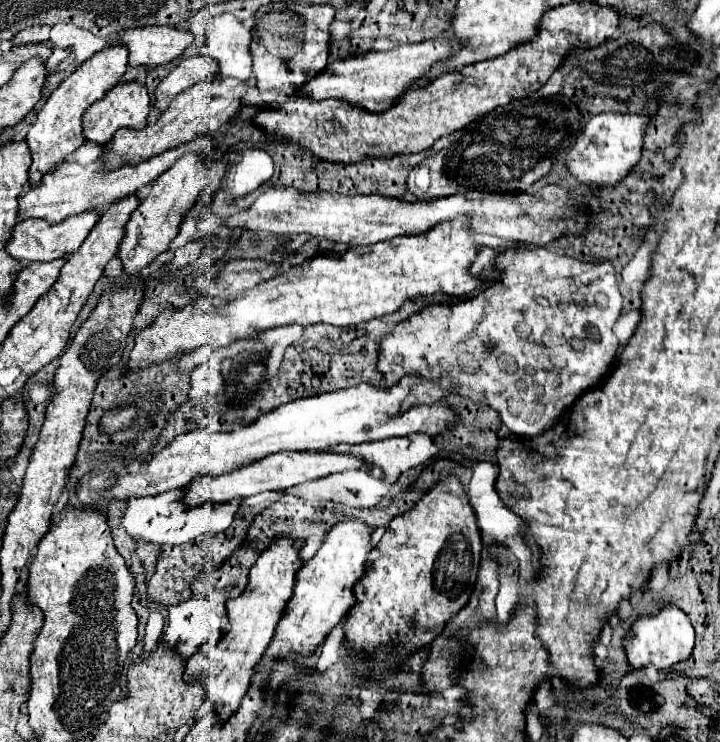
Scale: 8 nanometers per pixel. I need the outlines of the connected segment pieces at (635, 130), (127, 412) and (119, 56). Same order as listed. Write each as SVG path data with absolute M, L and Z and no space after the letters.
M648 104L644 116L604 112L592 116L576 138L574 148L566 154L566 168L582 184L616 186L640 160L642 136L648 124L648 114L656 112L656 104Z
M124 404L114 410L104 412L104 416L100 418L100 432L106 436L106 434L114 434L118 430L128 428L132 420L136 418L136 412L138 412L136 404Z
M108 46L106 50L96 52L90 60L80 64L76 72L72 72L66 80L60 82L60 86L48 96L44 108L38 112L36 122L32 130L28 132L26 140L32 152L32 164L30 164L30 184L38 182L42 174L50 170L52 164L60 162L66 158L66 154L78 150L84 144L82 136L82 116L84 112L100 100L120 78L124 76L128 66L128 48L126 46Z

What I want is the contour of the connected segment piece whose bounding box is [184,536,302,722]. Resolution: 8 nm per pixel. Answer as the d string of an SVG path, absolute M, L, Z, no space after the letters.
M280 536L270 542L266 550L260 552L256 564L250 568L248 576L248 586L244 592L236 598L230 598L226 602L228 610L228 620L230 620L230 630L222 636L220 644L212 650L206 650L204 644L200 650L186 660L186 670L184 670L184 680L188 684L202 684L206 692L206 700L200 708L200 716L206 712L214 712L220 722L226 722L238 708L240 702L250 688L250 678L254 676L254 668L260 662L262 654L266 652L276 624L284 616L286 604L294 592L294 582L296 582L296 570L300 568L300 552L296 548L296 540Z

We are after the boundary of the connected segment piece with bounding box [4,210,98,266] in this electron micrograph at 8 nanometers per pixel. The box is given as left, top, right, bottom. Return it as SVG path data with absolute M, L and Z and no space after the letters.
M90 210L90 212L84 212L84 214L78 214L78 216L72 216L72 218L66 218L64 222L52 226L48 222L42 222L38 218L28 218L24 222L18 222L14 228L12 228L12 234L4 246L6 254L10 254L14 260L18 260L22 266L26 262L52 262L56 258L62 258L62 256L68 256L72 252L76 252L80 248L80 244L84 242L84 238L90 234L90 230L94 228L98 216L96 210Z

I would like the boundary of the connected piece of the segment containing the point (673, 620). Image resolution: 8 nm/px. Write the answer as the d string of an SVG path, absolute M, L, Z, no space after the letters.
M660 602L660 608L654 614L644 614L636 622L632 622L628 636L624 636L624 652L634 668L644 668L646 664L656 666L658 670L666 670L676 662L682 662L690 656L694 648L694 628L688 616L674 604Z

